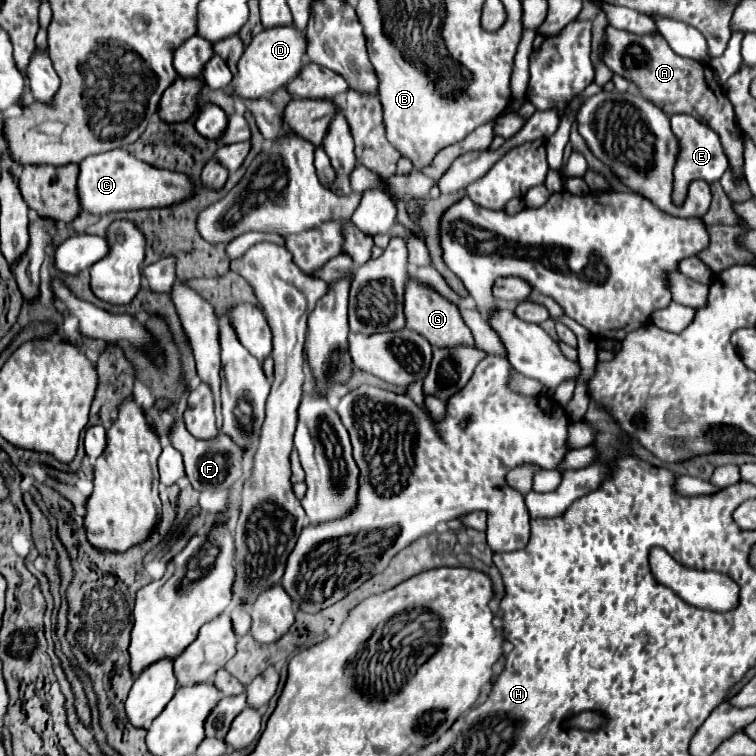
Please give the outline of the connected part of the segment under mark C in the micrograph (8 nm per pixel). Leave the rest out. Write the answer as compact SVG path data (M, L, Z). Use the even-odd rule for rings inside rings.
M110 150L104 154L88 156L80 162L78 192L82 210L92 214L108 214L118 210L164 208L180 204L194 196L194 182L186 174L152 168L126 150Z

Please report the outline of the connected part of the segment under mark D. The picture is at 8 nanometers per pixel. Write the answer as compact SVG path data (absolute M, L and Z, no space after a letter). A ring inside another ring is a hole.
M294 26L262 30L252 38L242 58L238 60L238 74L232 78L230 86L226 88L226 94L244 100L256 100L274 94L278 88L286 86L298 76L298 72L302 70L304 52L306 52L304 32L298 32Z

